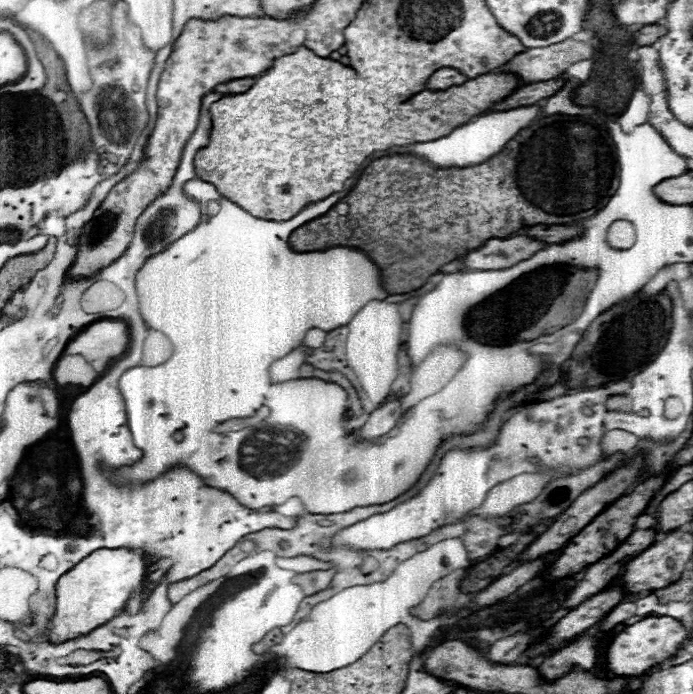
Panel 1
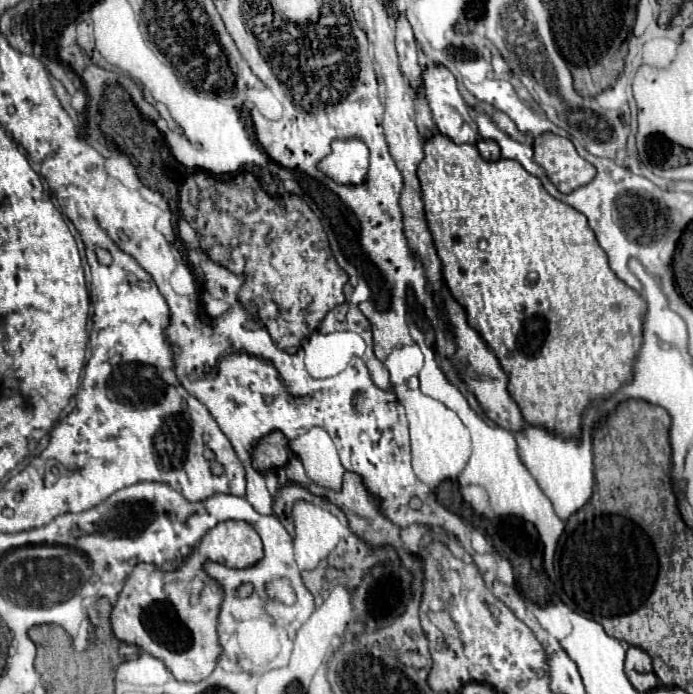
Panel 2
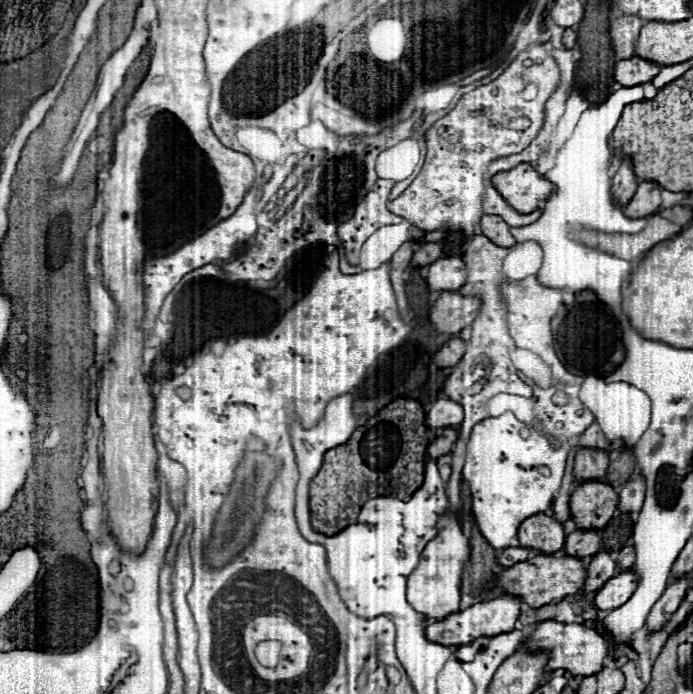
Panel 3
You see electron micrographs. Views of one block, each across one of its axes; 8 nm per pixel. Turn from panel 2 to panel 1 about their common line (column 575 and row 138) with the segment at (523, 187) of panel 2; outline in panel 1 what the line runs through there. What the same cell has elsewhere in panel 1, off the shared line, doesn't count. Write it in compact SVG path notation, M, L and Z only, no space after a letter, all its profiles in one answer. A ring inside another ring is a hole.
M302 46L294 54L272 60L272 68L260 74L250 90L240 96L228 94L210 106L210 142L196 152L196 178L214 184L220 196L228 196L234 204L252 212L252 216L260 216L262 220L288 220L310 202L324 200L324 196L340 192L344 182L358 172L374 152L442 138L454 128L466 124L474 114L486 114L494 102L510 96L516 88L516 78L488 72L460 86L422 90L406 102L383 104L370 98L368 92L374 89L374 84L368 78L354 72L350 66L330 58L320 58Z

